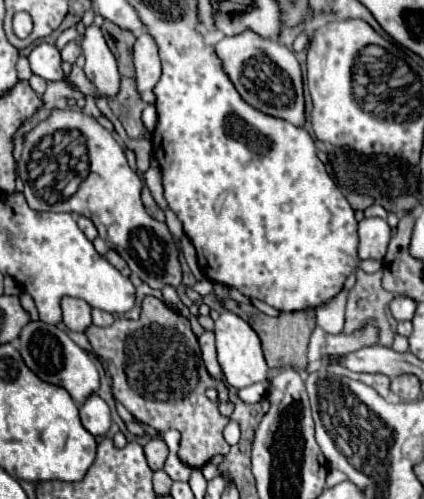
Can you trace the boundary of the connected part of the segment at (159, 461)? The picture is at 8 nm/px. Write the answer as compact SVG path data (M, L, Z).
M152 438L146 446L144 446L144 452L146 452L146 460L148 460L148 466L152 470L160 470L168 458L168 446L164 440L160 438Z

